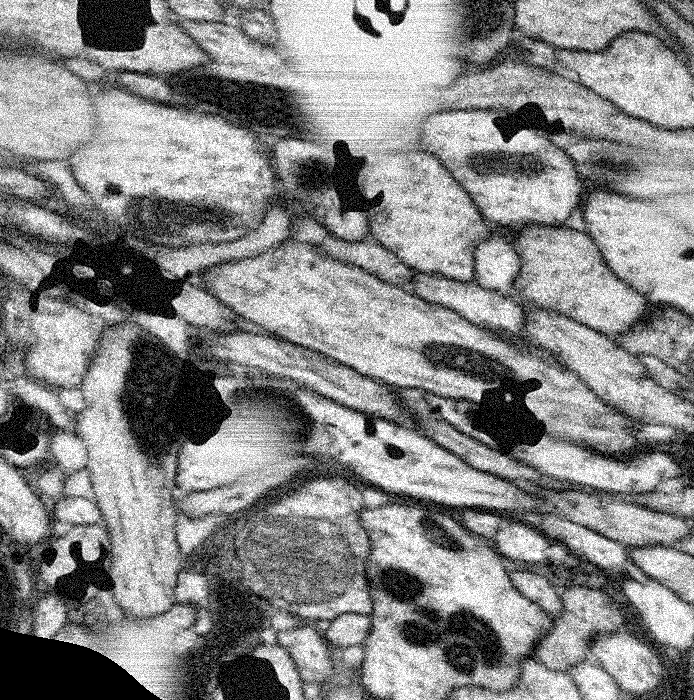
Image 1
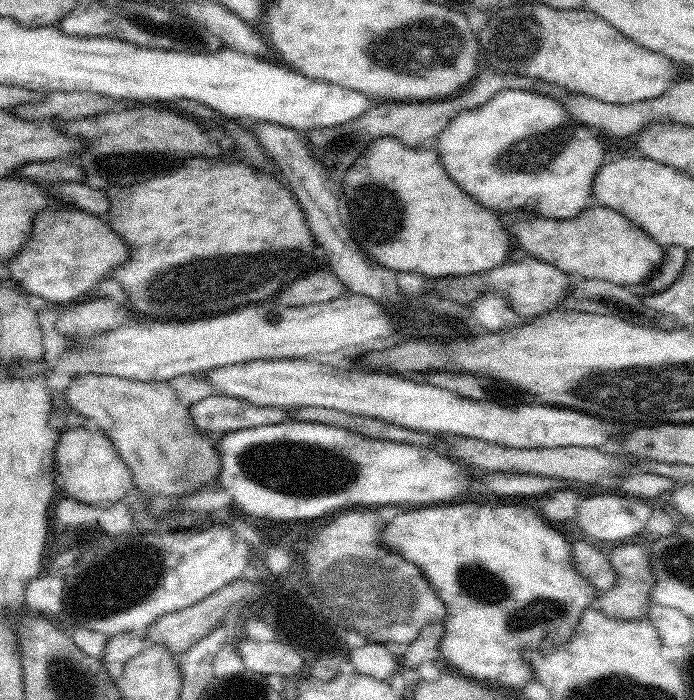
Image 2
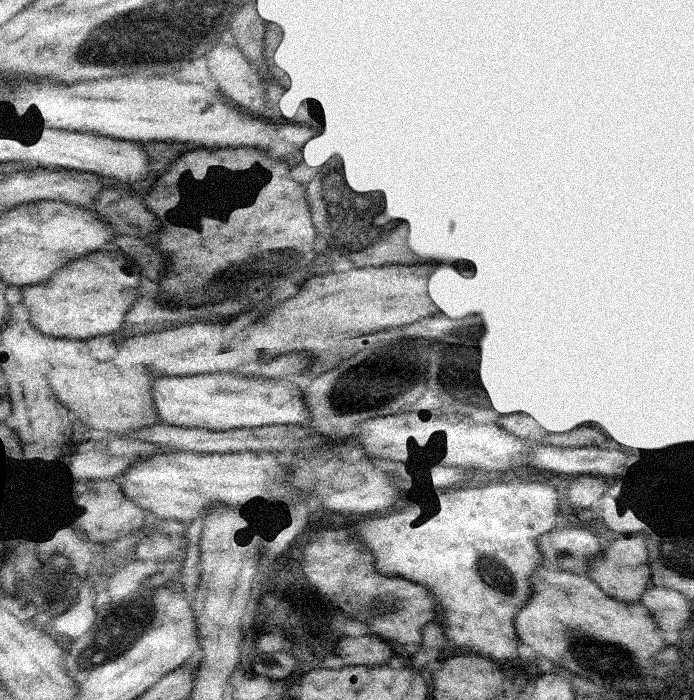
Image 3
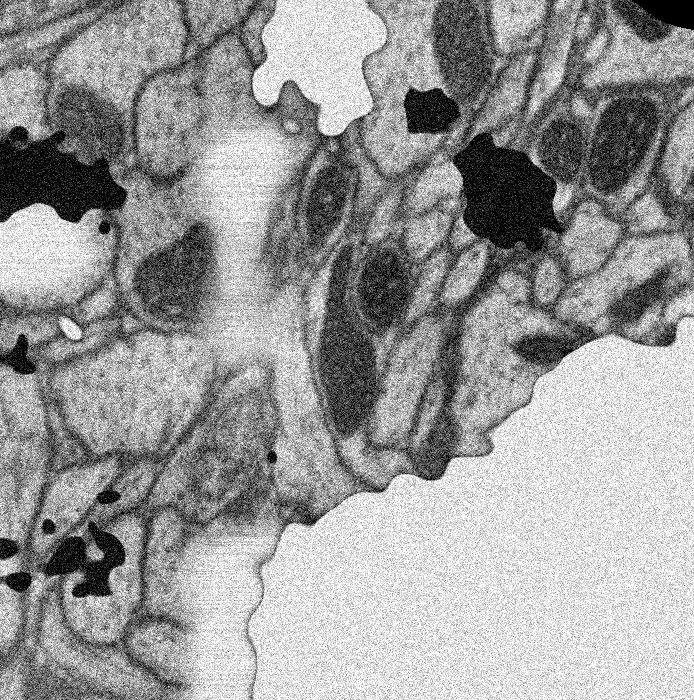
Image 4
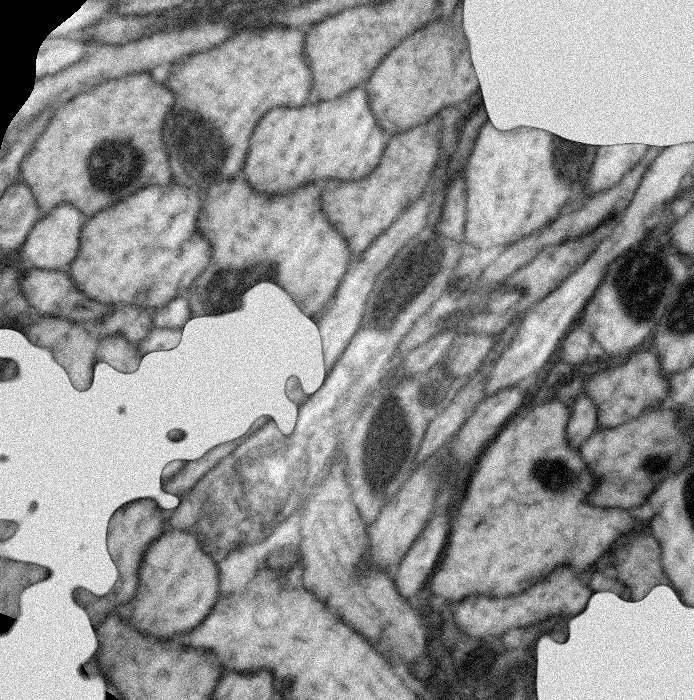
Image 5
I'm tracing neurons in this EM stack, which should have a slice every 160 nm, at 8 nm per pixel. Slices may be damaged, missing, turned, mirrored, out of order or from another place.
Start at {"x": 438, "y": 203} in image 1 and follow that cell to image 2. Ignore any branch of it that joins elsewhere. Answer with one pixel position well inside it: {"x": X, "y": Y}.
{"x": 411, "y": 218}

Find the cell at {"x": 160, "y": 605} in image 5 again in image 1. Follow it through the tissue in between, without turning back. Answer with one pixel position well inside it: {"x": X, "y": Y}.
{"x": 32, "y": 107}

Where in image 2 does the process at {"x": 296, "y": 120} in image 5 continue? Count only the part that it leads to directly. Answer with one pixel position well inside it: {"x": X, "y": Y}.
{"x": 520, "y": 150}

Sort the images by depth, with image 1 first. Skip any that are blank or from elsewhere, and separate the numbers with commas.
1, 2, 3, 4, 5

